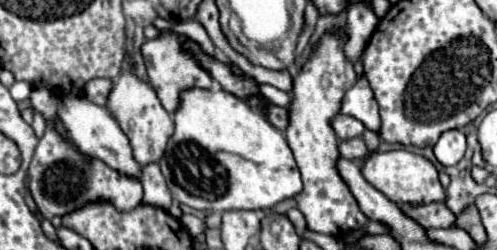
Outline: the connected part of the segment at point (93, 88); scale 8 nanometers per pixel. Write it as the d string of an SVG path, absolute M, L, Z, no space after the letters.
M91 79L85 85L85 97L95 105L105 105L109 89L111 89L111 79Z

